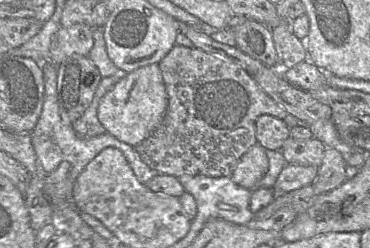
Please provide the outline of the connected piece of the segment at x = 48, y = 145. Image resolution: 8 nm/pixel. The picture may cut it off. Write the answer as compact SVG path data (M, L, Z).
M52 60L48 63L49 64L45 64L43 68L45 83L43 110L36 127L30 133L41 172L49 174L54 171L62 161L68 161L71 164L70 179L74 186L75 181L86 166L104 149L113 147L119 149L124 154L135 176L142 184L146 185L154 176L161 174L142 161L135 147L119 141L108 132L91 138L78 137L73 125L67 125L62 121L59 111L57 84L60 64L56 64L52 62Z

